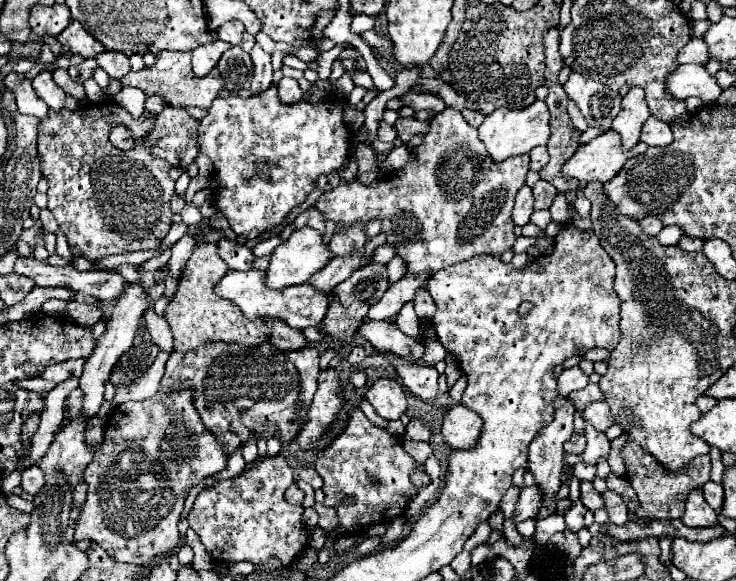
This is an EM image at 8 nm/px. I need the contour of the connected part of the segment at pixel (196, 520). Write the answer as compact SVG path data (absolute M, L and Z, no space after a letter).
M282 455L256 459L240 475L218 481L196 497L188 515L190 527L200 535L202 545L218 565L236 561L258 565L270 557L280 559L282 565L290 565L308 545L308 531L300 521L304 507L290 505L284 499L284 491L292 483L294 471Z

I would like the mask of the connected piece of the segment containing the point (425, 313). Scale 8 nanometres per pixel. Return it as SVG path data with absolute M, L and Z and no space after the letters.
M424 281L424 285L416 291L413 302L416 315L420 319L433 317L432 314L434 313L434 309L436 309L436 303L432 301L432 297L430 293L428 293L428 289L426 289L426 281Z

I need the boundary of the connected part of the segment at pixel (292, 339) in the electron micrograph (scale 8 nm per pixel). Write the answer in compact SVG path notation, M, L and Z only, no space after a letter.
M198 233L194 239L196 239L196 245L180 275L178 291L164 311L164 319L168 321L174 333L176 351L186 353L206 341L226 341L226 343L238 343L242 347L258 347L262 343L270 343L280 351L298 351L308 345L306 337L298 329L284 325L282 321L248 321L240 313L240 309L236 309L236 305L232 305L230 301L224 301L222 297L212 295L212 285L220 281L220 277L228 271L228 267L216 255L216 243L204 241L202 233Z

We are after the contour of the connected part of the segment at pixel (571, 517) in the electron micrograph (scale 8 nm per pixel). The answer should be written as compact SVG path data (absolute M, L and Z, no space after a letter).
M576 501L576 503L572 505L572 509L564 515L564 517L566 517L566 527L568 527L572 533L578 533L578 531L584 527L584 513L586 513L586 509L582 507L580 501Z

